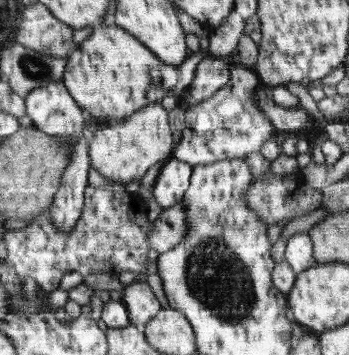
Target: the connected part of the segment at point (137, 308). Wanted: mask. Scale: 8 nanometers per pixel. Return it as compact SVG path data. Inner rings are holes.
M135 281L126 286L122 300L129 311L131 324L142 329L162 310L159 299L147 282Z

